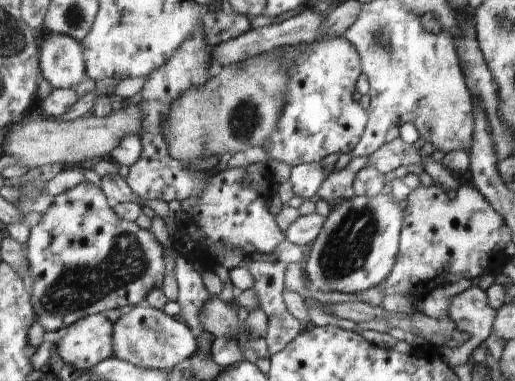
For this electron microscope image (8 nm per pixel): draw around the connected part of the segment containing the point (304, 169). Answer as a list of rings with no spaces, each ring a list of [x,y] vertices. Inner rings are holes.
[[[302,163],[291,168],[289,180],[296,196],[300,196],[302,200],[310,200],[327,176],[322,172],[321,163]]]

